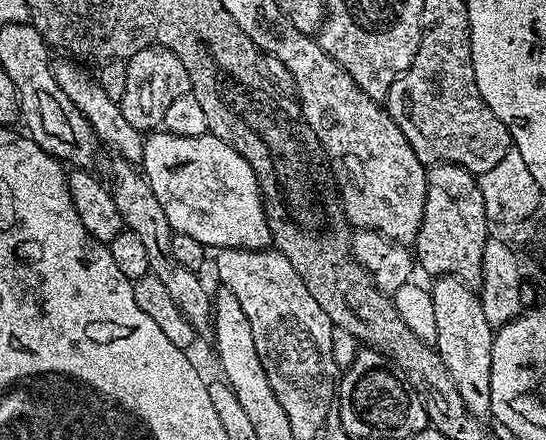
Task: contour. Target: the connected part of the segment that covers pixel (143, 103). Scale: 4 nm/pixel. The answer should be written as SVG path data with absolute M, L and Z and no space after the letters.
M151 46L126 62L126 92L122 92L119 105L126 121L141 132L152 132L163 127L164 117L178 96L191 94L190 76L186 72L186 64L161 46Z

